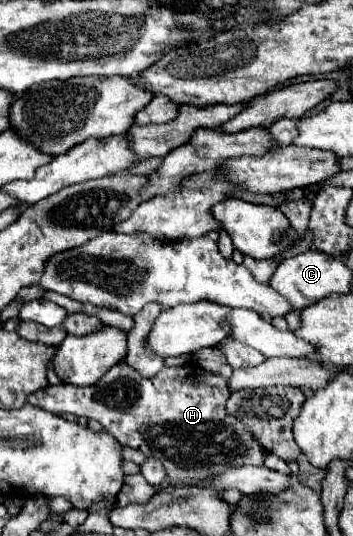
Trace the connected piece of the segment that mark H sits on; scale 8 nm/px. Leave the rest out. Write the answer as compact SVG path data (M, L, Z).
M124 361L114 365L98 383L90 387L74 387L74 385L48 385L28 397L28 403L46 409L56 415L72 413L76 417L86 417L102 423L102 427L120 443L132 449L142 451L146 457L156 457L164 463L170 479L186 479L186 483L198 483L198 479L206 479L206 475L218 475L230 465L262 465L266 453L260 443L234 419L226 415L226 401L230 391L226 387L224 377L214 375L198 367L196 363L184 367L164 367L162 375L154 379L140 379L140 375Z

